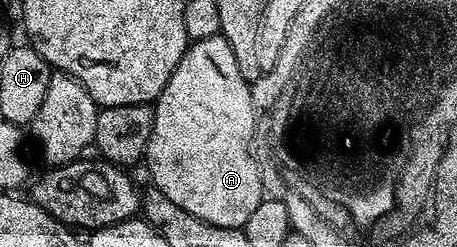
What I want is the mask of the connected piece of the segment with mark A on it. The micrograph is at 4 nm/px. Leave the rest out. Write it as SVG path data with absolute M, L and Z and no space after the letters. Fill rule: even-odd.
M216 35L190 42L153 107L151 141L147 141L143 160L144 166L149 166L152 186L179 205L179 209L187 209L187 213L216 227L244 228L247 217L251 217L255 205L259 205L263 198L261 168L254 159L251 146L253 111L250 86L243 73L239 73L231 45L227 45L221 35Z

